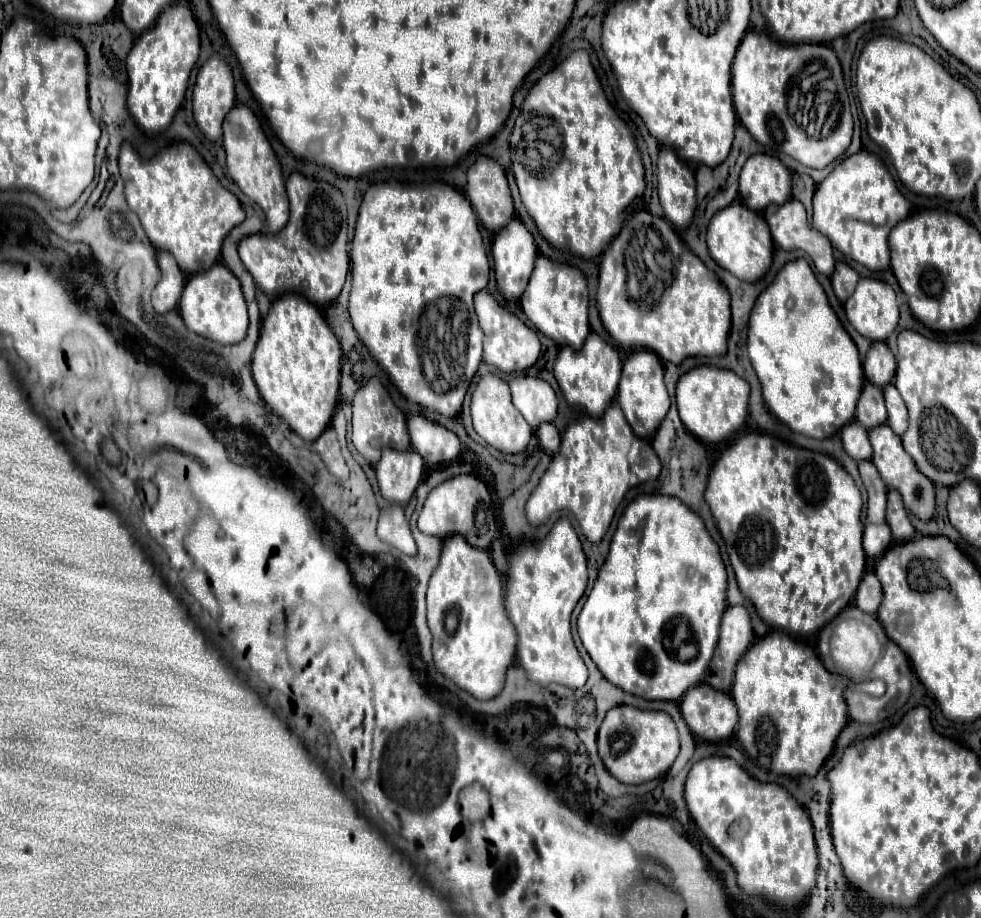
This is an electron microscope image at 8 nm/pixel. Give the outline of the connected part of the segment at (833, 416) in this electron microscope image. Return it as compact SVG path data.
M797 258L785 264L775 276L773 284L759 294L749 320L747 352L759 376L767 408L793 432L823 440L855 418L857 396L863 388L861 358L855 342L831 310L827 296L805 258Z

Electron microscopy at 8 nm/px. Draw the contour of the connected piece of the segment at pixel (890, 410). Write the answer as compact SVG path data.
M887 384L887 386L883 388L883 392L885 392L887 414L889 414L887 424L891 426L891 430L893 430L897 436L901 436L901 434L907 430L907 426L909 426L907 406L905 406L903 398L899 396L899 392L897 392L897 388L895 388L893 384Z

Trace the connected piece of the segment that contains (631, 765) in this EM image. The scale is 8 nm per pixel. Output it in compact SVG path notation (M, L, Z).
M631 706L607 712L599 728L597 744L605 768L623 784L641 784L659 778L671 768L679 754L679 736L673 718L665 712L637 710Z

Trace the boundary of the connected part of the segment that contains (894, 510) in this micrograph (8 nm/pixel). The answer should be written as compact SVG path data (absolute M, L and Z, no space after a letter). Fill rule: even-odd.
M889 490L889 496L887 496L885 520L887 520L887 526L891 528L891 534L897 542L909 542L915 536L915 528L911 526L905 506L901 504L901 496L897 496L893 490Z

